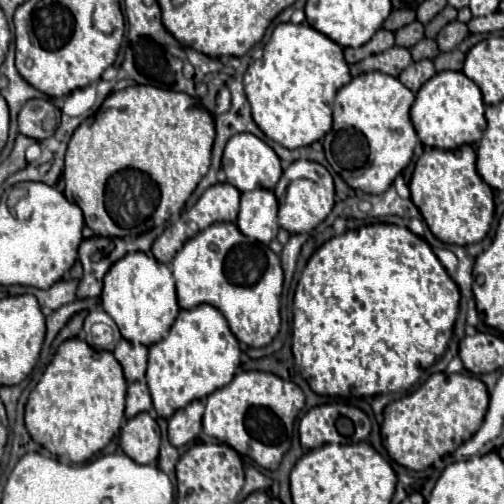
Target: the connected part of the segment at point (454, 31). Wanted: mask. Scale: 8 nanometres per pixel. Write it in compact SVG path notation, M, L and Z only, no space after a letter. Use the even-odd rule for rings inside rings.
M454 20L454 22L446 24L446 26L440 30L436 42L438 42L440 52L450 52L450 50L454 50L466 36L468 36L468 26L462 24L462 22L458 22L458 20Z

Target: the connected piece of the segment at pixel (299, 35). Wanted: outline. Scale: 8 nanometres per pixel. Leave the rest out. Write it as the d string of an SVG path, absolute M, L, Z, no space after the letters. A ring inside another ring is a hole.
M286 22L286 24L278 24L276 30L272 32L270 42L264 46L262 58L260 58L260 60L254 60L254 62L248 66L248 70L246 70L246 74L244 74L244 92L246 92L246 98L248 98L250 106L252 106L252 118L254 118L254 122L258 124L258 128L260 128L270 140L278 142L278 144L284 146L284 148L300 148L300 146L308 146L308 144L320 140L320 138L332 128L332 102L334 102L334 96L336 96L336 92L338 92L344 84L348 84L350 80L352 80L350 68L348 68L348 64L346 64L346 60L344 60L344 54L342 54L342 48L340 48L338 44L334 44L334 42L332 42L328 36L324 36L322 32L310 28L310 24L306 24L306 22L304 22L304 24Z

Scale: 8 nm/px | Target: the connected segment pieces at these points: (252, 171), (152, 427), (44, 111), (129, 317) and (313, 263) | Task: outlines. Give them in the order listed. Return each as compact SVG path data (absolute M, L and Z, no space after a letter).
M242 132L228 140L228 144L224 148L224 156L222 156L222 170L226 172L226 182L232 184L234 188L238 188L240 192L254 190L254 188L272 190L282 176L280 158L276 156L276 152L266 142L262 142L260 138L256 138L254 134L248 134L248 132Z
M142 412L128 420L120 434L120 448L136 464L150 464L158 458L160 428L148 412Z
M34 98L22 106L18 114L18 128L24 136L40 142L54 136L60 124L60 116L62 112L54 104L42 98Z
M132 252L108 270L102 290L102 308L118 324L120 334L126 338L121 336L121 340L152 346L166 336L176 320L176 314L180 312L176 293L178 299L170 266L158 262L154 256L148 256L144 252Z
M372 224L372 226L362 226L358 230L344 232L340 236L330 238L328 242L324 242L312 254L312 258L308 260L308 264L302 272L302 278L298 282L293 302L291 347L295 366L317 395L324 396L326 399L330 398L335 403L338 402L333 400L335 398L341 398L346 403L348 396L364 398L364 396L380 396L380 394L388 394L388 392L408 390L420 378L420 374L446 352L448 342L452 338L454 320L458 314L458 302L460 302L460 290L454 284L454 280L450 278L450 274L446 272L446 268L440 264L440 260L436 258L436 254L428 246L428 242L422 240L420 236L412 234L408 228L394 226L394 224Z

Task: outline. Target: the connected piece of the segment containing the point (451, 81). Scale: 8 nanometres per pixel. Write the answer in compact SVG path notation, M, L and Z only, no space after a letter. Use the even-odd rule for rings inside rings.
M438 72L432 76L418 90L410 118L420 142L442 150L454 150L462 144L476 144L486 128L482 92L464 72Z

